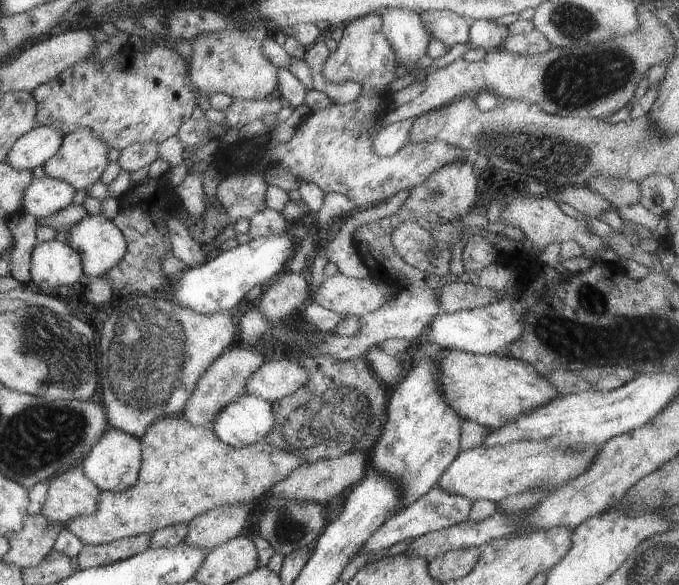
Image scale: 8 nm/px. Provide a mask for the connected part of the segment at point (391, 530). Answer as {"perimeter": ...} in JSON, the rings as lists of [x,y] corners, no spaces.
{"perimeter":[[[432,487],[430,492],[423,494],[409,507],[406,507],[382,523],[382,526],[365,542],[359,554],[366,551],[381,552],[384,548],[406,540],[406,538],[415,539],[430,531],[445,529],[462,521],[466,521],[469,518],[472,503],[469,498],[443,491],[438,487]]]}

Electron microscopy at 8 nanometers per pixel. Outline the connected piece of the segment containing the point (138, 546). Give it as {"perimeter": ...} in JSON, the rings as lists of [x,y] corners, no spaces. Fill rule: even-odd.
{"perimeter":[[[139,534],[103,545],[84,545],[76,558],[78,569],[104,566],[144,552],[151,546],[151,536]]]}

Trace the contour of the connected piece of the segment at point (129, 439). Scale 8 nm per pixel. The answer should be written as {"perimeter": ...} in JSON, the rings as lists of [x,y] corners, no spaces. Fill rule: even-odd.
{"perimeter":[[[108,426],[103,436],[82,460],[81,465],[86,476],[101,491],[120,492],[130,488],[136,482],[141,460],[141,440],[123,430]]]}

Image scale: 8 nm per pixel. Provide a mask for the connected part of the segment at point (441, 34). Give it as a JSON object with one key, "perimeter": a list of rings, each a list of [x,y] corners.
{"perimeter":[[[426,11],[421,21],[428,34],[440,39],[449,49],[456,43],[469,41],[471,18],[460,16],[452,11]]]}

